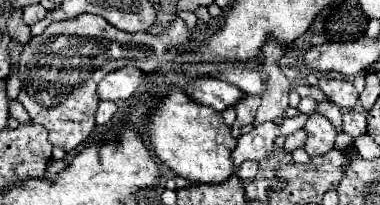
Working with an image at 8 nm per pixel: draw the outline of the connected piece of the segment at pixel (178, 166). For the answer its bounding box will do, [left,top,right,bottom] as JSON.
[146,87,236,183]

